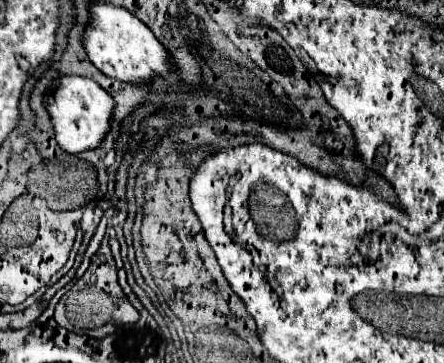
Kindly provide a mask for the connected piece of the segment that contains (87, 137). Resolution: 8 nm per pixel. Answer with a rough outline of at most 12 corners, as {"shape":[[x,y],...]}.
{"shape":[[62,76],[48,102],[60,148],[98,148],[116,100]]}

